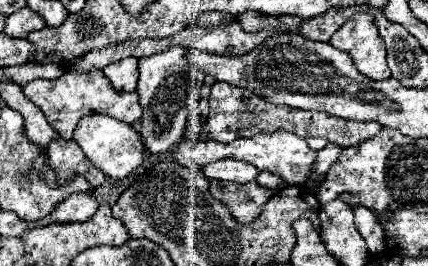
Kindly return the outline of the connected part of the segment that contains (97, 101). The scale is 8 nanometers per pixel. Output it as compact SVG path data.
M90 70L90 72L64 72L58 80L34 80L22 88L24 96L32 100L46 116L50 126L64 138L70 140L74 128L78 126L78 120L90 112L106 114L116 120L122 120L126 124L134 124L142 118L142 108L138 104L136 92L118 92L114 86L106 80L102 70Z

